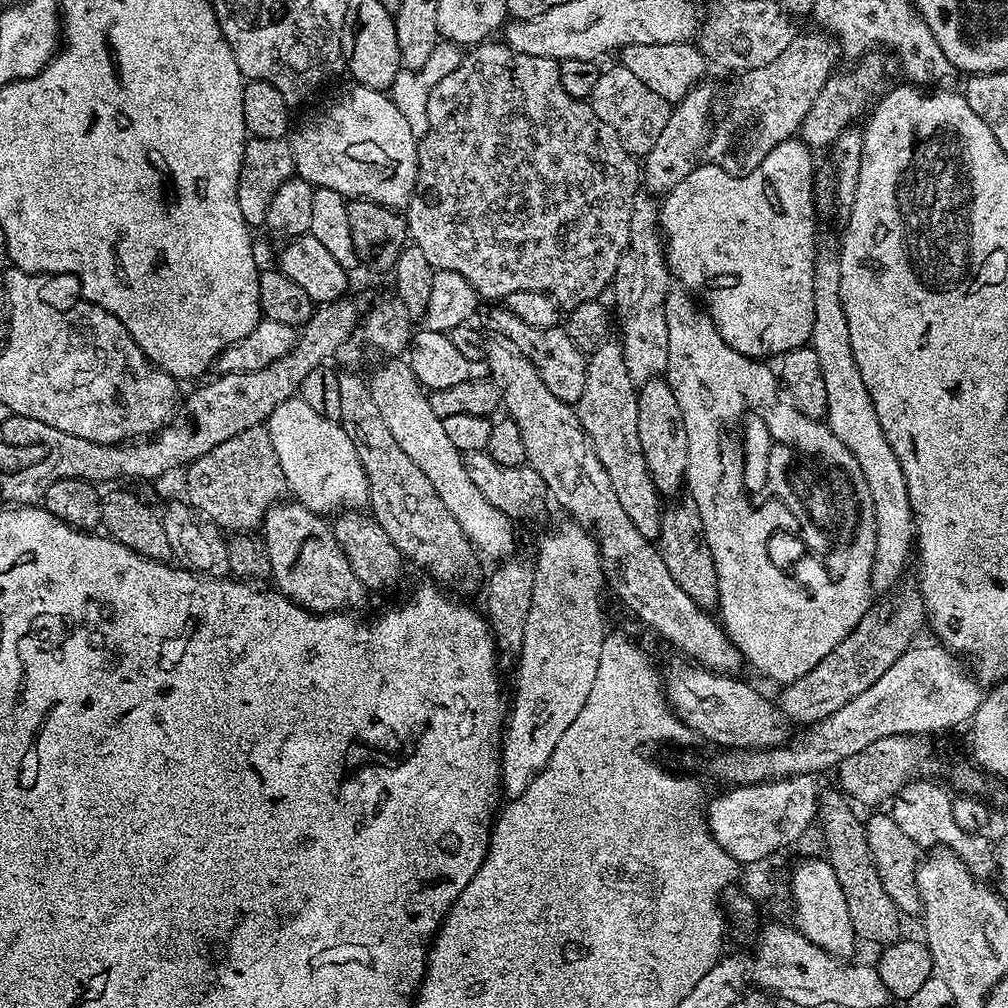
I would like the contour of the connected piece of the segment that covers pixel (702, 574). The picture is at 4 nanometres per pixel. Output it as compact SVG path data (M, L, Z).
M685 495L683 499L672 502L677 504L672 504L665 510L664 517L660 520L658 547L662 562L666 562L666 570L670 570L674 582L678 582L678 586L682 586L682 590L689 594L700 608L712 610L719 605L720 599L720 579L716 577L714 554L704 537L702 518L698 514L694 498Z

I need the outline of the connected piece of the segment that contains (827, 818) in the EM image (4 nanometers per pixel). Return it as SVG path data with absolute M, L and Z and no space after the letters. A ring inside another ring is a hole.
M824 790L816 807L816 820L824 835L824 844L828 847L826 859L838 878L838 886L842 886L842 894L846 896L846 910L850 910L850 922L857 937L861 941L869 940L872 944L887 946L901 939L900 918L895 902L886 894L882 878L878 878L878 870L872 864L870 846L864 833L864 820L856 817L855 810L843 792Z

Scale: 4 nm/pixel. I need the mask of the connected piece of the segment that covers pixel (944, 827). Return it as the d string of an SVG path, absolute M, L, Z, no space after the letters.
M928 778L909 780L901 792L892 797L890 814L894 822L898 822L898 826L916 843L917 848L921 850L932 850L937 846L949 848L951 852L955 852L960 857L963 864L972 871L973 876L991 877L994 872L994 856L990 851L990 844L983 840L985 838L983 835L967 833L954 822L951 813L953 797L943 783L942 785L935 784L932 780L924 779Z

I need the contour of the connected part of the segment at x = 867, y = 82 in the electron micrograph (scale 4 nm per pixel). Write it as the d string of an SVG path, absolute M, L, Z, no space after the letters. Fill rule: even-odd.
M878 52L867 53L861 59L860 63L862 64L856 70L842 74L840 72L833 73L831 78L827 80L825 86L822 86L822 90L814 98L809 113L800 123L798 136L805 145L813 150L824 147L827 149L853 123L852 118L865 106L874 84L879 80L884 70L881 56L883 55Z

